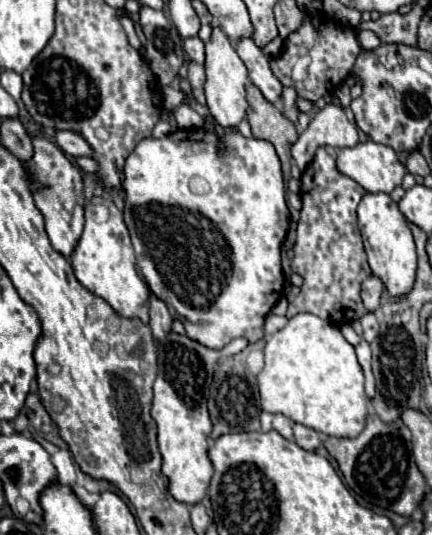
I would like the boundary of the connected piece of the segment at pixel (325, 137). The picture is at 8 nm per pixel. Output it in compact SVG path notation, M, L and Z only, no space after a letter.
M328 104L318 110L312 118L310 126L298 136L296 144L292 144L290 152L300 170L304 170L312 158L316 148L332 146L332 148L352 148L358 144L358 130L352 124L344 110L336 104Z

